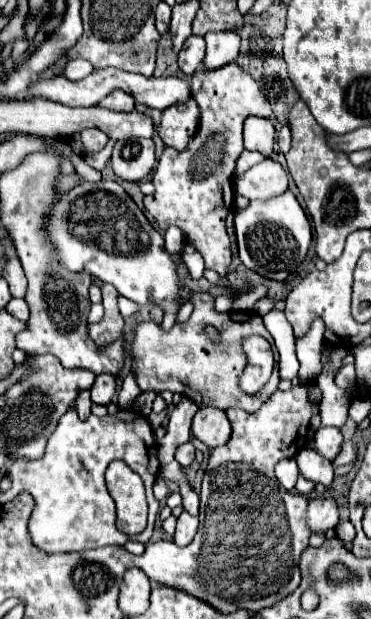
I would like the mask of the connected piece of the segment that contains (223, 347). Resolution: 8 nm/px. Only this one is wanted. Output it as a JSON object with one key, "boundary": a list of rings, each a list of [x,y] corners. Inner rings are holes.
{"boundary":[[[190,291],[190,301],[194,303],[194,311],[188,321],[176,323],[170,333],[162,331],[154,321],[140,323],[136,329],[136,351],[142,353],[144,343],[144,355],[136,355],[134,351],[134,373],[138,387],[142,391],[174,391],[182,393],[190,401],[194,401],[198,407],[240,407],[244,411],[256,411],[264,401],[270,399],[270,395],[278,389],[280,377],[278,373],[279,353],[274,345],[274,340],[268,329],[264,327],[262,316],[256,311],[230,311],[230,313],[218,313],[214,311],[214,297],[200,291]],[[206,325],[214,325],[220,335],[222,343],[214,345],[208,335],[204,333]],[[252,334],[266,337],[271,344],[275,360],[274,369],[270,381],[264,385],[262,391],[256,395],[248,395],[240,391],[238,377],[246,365],[246,357],[242,353],[242,340]]]}

